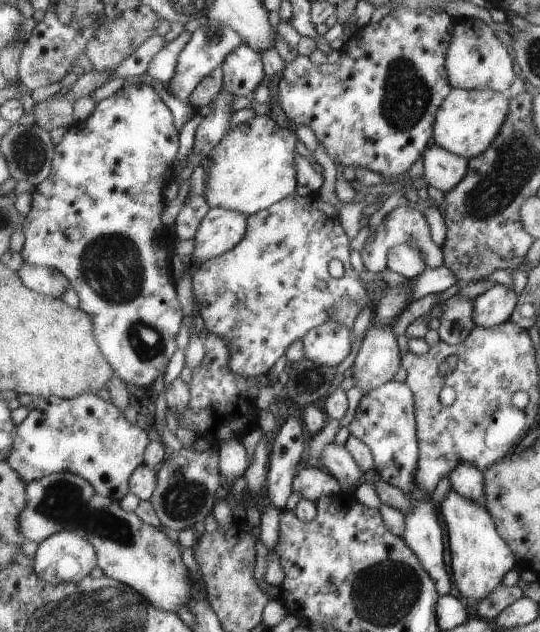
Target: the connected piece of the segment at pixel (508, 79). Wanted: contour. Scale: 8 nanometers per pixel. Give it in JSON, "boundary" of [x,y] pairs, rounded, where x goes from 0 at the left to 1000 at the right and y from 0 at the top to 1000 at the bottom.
{"boundary":[[[885,28],[848,30],[843,63],[830,89],[830,109],[843,142],[915,142],[941,147],[948,133],[963,122],[956,117],[952,89],[944,85],[941,73],[915,54],[911,41]]]}

